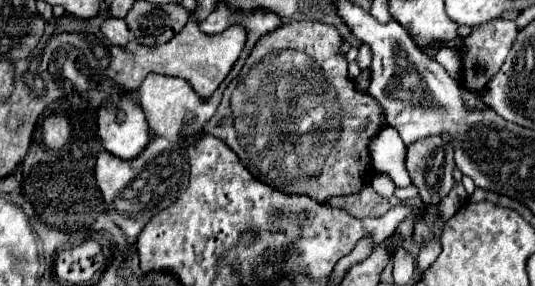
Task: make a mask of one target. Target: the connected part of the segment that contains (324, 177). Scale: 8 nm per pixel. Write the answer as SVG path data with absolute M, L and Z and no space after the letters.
M290 21L282 27L278 27L276 31L260 37L260 41L254 45L248 61L244 63L244 69L226 87L224 97L222 97L222 101L218 105L218 111L214 113L212 121L204 123L204 133L212 133L212 135L220 137L238 155L238 159L244 163L244 167L248 167L248 171L252 171L252 175L258 181L262 181L262 183L266 183L274 189L280 189L280 191L286 191L286 193L304 193L304 195L310 195L310 197L314 197L316 201L322 201L322 203L336 197L336 195L358 193L366 185L366 173L370 169L368 143L378 131L382 131L386 127L386 121L384 121L384 113L382 113L380 103L376 99L372 99L370 95L356 91L356 87L352 85L352 79L348 77L348 63L346 63L344 55L336 53L340 43L342 43L340 35L332 25L314 23L314 21Z

